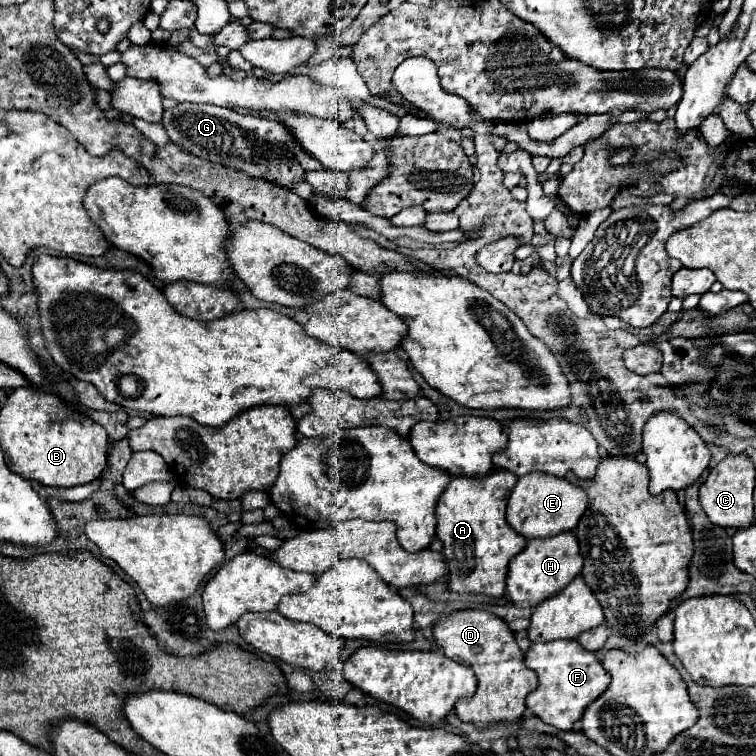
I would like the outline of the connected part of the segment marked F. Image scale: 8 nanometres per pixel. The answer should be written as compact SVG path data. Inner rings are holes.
M548 641L548 643L532 643L524 657L526 667L538 673L540 685L526 699L528 709L540 717L544 723L556 727L558 731L572 731L574 723L582 719L584 709L608 689L610 673L602 667L602 661L596 653L586 651L578 641Z

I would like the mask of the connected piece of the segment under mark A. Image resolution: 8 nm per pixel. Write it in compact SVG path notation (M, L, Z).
M492 471L484 479L454 477L442 493L436 507L436 535L444 545L442 557L448 565L448 591L482 593L496 599L506 593L508 561L528 543L506 521L508 493L512 493L516 481L518 477L508 471Z

